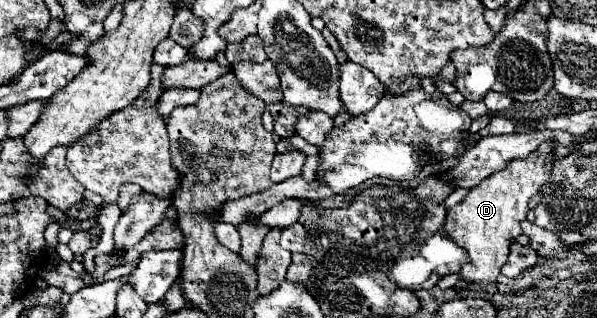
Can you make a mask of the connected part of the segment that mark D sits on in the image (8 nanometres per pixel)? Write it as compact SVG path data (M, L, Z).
M542 143L530 157L526 159L512 159L506 169L492 173L480 185L472 187L462 203L458 203L446 217L444 229L450 239L466 249L470 261L462 265L460 273L478 285L492 283L498 275L502 265L508 259L510 239L522 233L520 221L526 219L528 201L532 195L540 191L540 187L550 177L550 167L554 161L554 143Z

